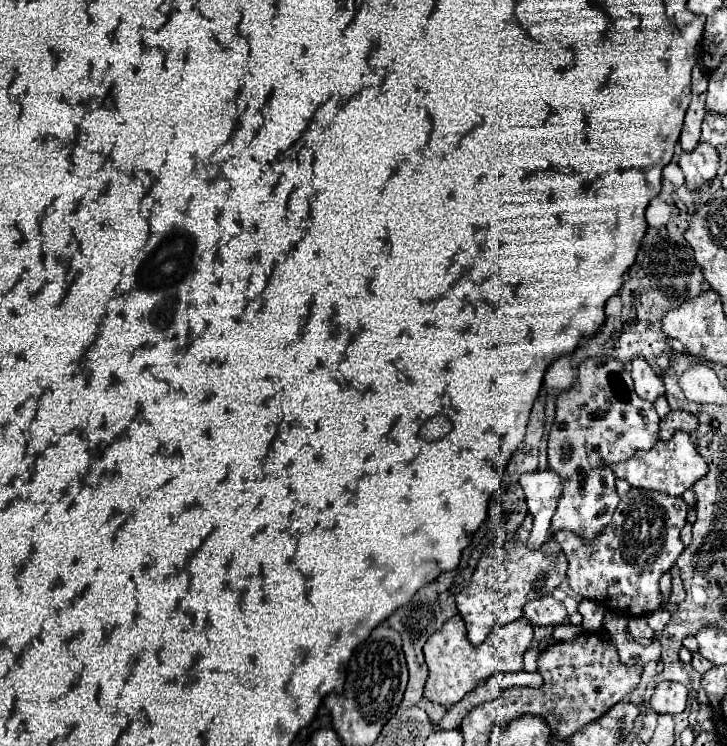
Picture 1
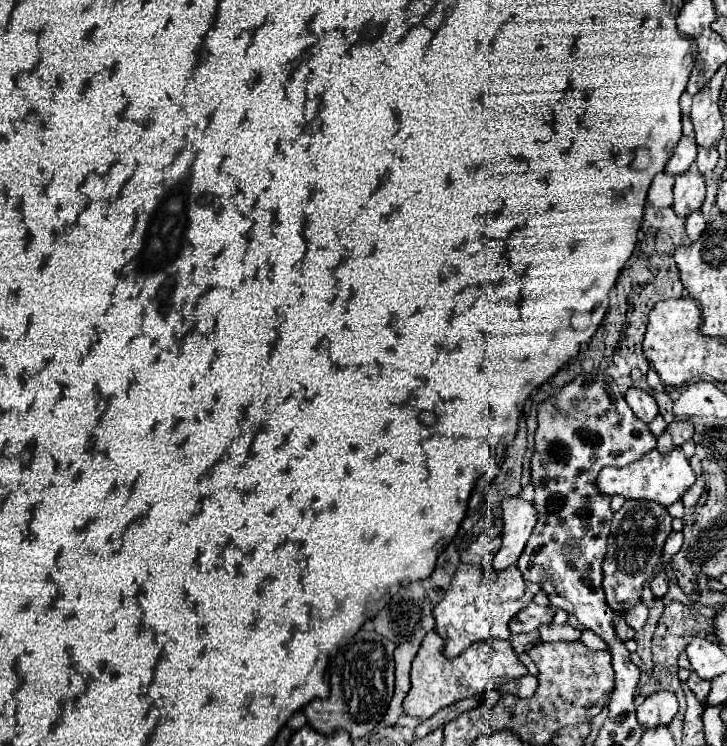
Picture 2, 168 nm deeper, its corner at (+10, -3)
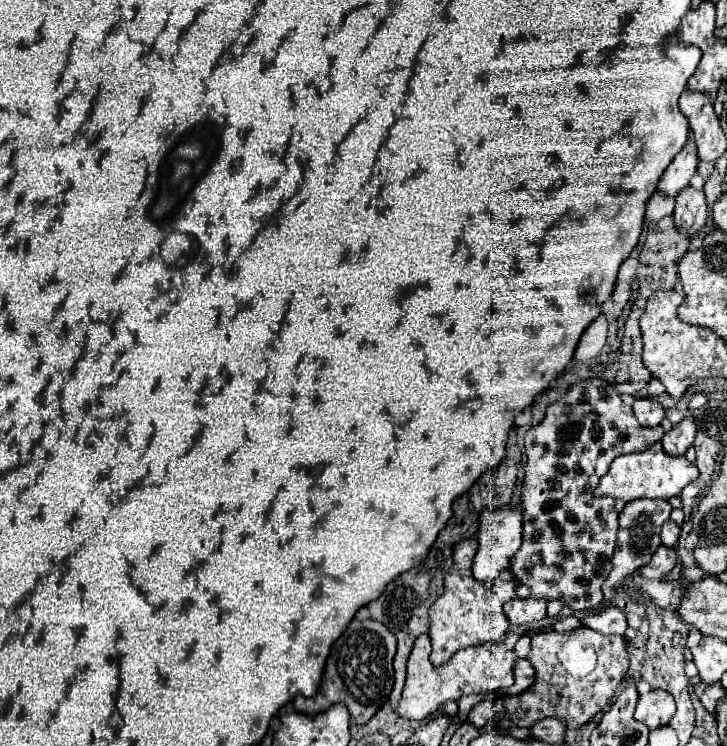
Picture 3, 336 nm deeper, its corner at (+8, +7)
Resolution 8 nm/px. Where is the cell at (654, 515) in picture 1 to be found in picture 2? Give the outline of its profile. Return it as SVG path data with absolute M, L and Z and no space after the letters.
M626 501L612 519L612 533L608 537L608 555L604 559L604 593L606 603L612 611L622 613L640 603L642 585L656 563L660 561L660 551L664 539L672 531L672 517L664 505L652 501Z

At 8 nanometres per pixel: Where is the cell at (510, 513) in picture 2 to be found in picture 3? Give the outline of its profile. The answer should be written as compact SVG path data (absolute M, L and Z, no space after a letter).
M504 507L492 513L484 513L480 517L478 531L478 553L474 557L472 573L478 581L492 581L500 575L500 571L510 567L510 559L520 549L522 543L522 507Z

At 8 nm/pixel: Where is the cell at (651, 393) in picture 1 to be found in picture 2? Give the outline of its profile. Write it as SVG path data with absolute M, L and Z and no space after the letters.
M634 387L628 389L626 403L634 411L634 415L640 421L644 421L644 423L650 423L658 415L658 405L656 405L656 401L646 391L640 391L640 389L634 389Z

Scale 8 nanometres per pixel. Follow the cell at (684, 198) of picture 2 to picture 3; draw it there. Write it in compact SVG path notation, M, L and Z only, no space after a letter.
M686 187L682 193L676 197L676 207L674 207L674 221L680 233L684 235L694 235L698 233L704 223L706 223L706 195L702 189Z

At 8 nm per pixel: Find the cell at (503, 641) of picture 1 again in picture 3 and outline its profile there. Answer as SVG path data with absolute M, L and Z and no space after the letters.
M424 633L416 639L414 649L408 659L408 673L406 673L406 685L402 691L400 705L396 713L404 719L410 721L422 721L426 715L434 713L442 701L458 701L462 695L472 695L472 693L486 693L486 691L496 691L500 687L510 687L512 685L512 669L514 661L518 659L514 651L506 647L504 641L498 643L484 643L484 645L470 645L466 649L460 649L450 657L448 663L436 667L430 661L430 635Z

